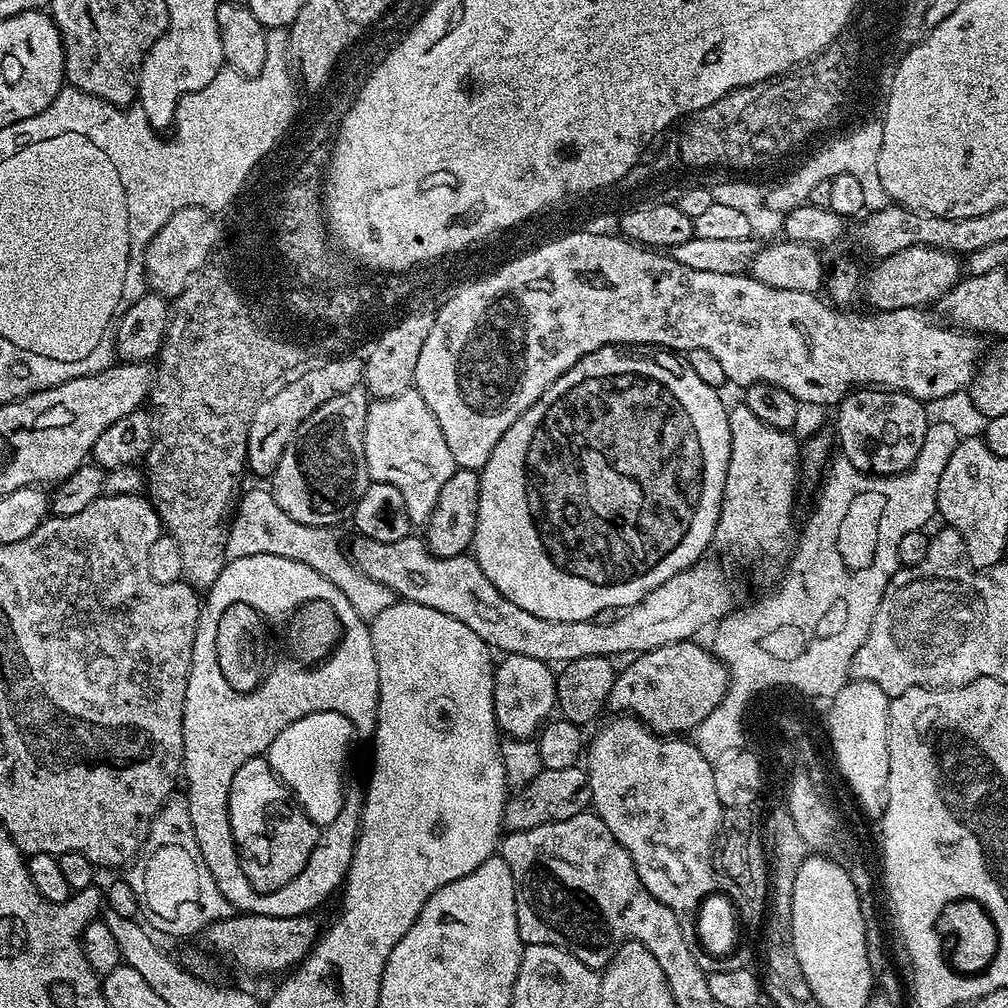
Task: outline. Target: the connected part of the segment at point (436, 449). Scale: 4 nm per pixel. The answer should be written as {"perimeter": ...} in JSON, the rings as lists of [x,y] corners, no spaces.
{"perimeter":[[[415,390],[379,400],[368,410],[364,449],[369,477],[382,484],[398,486],[398,490],[402,490],[402,498],[406,498],[406,510],[413,525],[427,524],[438,502],[438,494],[442,494],[442,486],[446,486],[457,466],[434,414],[430,414],[426,402],[422,402]]]}

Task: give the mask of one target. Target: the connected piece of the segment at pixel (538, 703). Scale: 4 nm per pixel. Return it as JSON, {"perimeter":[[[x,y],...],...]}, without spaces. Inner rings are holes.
{"perimeter":[[[505,655],[501,660],[492,674],[496,726],[505,737],[535,737],[556,708],[556,672],[538,658]]]}

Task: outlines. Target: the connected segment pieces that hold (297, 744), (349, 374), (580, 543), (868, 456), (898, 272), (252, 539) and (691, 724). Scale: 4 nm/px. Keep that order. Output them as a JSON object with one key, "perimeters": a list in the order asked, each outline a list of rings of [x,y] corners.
{"perimeters":[[[[337,711],[315,712],[288,724],[274,738],[266,753],[271,768],[291,789],[296,802],[317,827],[328,827],[343,811],[344,766],[354,734],[354,724],[351,717],[338,714]]],[[[340,360],[339,363],[320,369],[319,372],[312,372],[311,376],[303,376],[278,390],[273,397],[263,400],[258,410],[254,410],[254,418],[250,422],[247,471],[251,475],[253,472],[256,476],[271,477],[298,426],[302,426],[302,422],[306,422],[306,418],[310,418],[310,414],[314,414],[318,406],[337,396],[340,389],[349,388],[359,374],[355,361]]],[[[616,346],[599,348],[586,354],[577,364],[570,366],[562,378],[555,380],[547,390],[516,419],[514,426],[498,438],[498,446],[490,454],[484,467],[479,469],[480,493],[478,494],[478,518],[471,551],[474,559],[494,582],[503,596],[510,598],[514,606],[538,614],[538,618],[558,622],[578,622],[599,617],[607,608],[623,610],[650,594],[662,582],[674,578],[684,568],[690,568],[705,555],[708,543],[713,543],[716,524],[720,521],[720,507],[726,486],[726,470],[730,462],[729,409],[720,401],[721,393],[706,386],[694,370],[679,355],[668,350],[656,350],[653,356],[631,356],[631,351]]],[[[871,386],[849,392],[835,409],[835,439],[839,451],[859,472],[873,476],[899,476],[914,466],[924,445],[930,423],[924,408],[925,405],[909,392],[889,392]]],[[[912,246],[877,259],[875,263],[872,273],[869,276],[867,273],[863,281],[862,296],[873,304],[876,312],[935,305],[962,279],[961,257],[937,248]]],[[[252,488],[241,495],[232,524],[226,538],[226,561],[246,558],[250,554],[278,554],[282,558],[299,560],[307,557],[308,548],[304,543],[310,536],[310,529],[302,522],[294,522],[282,506],[276,504],[271,491]]],[[[695,639],[679,640],[662,646],[658,650],[641,652],[633,664],[621,667],[616,674],[616,681],[610,690],[607,707],[616,714],[627,714],[641,720],[644,725],[665,738],[673,734],[688,734],[695,730],[705,718],[722,702],[728,689],[728,668],[707,647],[704,648]]]]}

